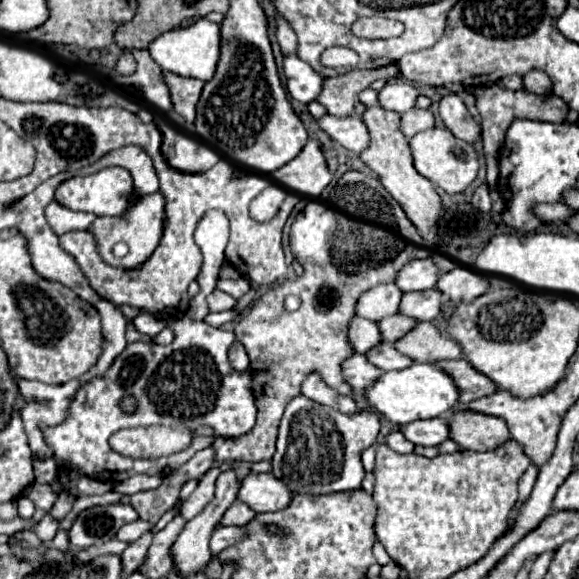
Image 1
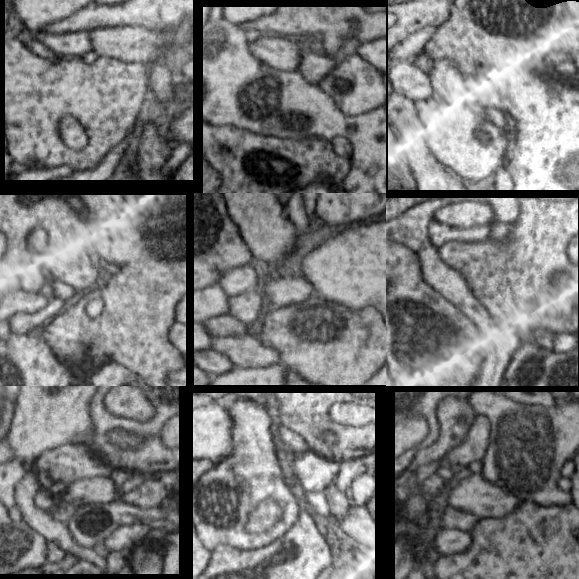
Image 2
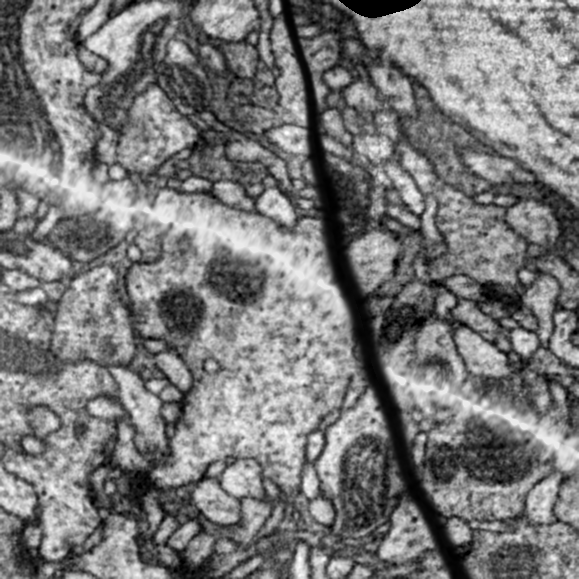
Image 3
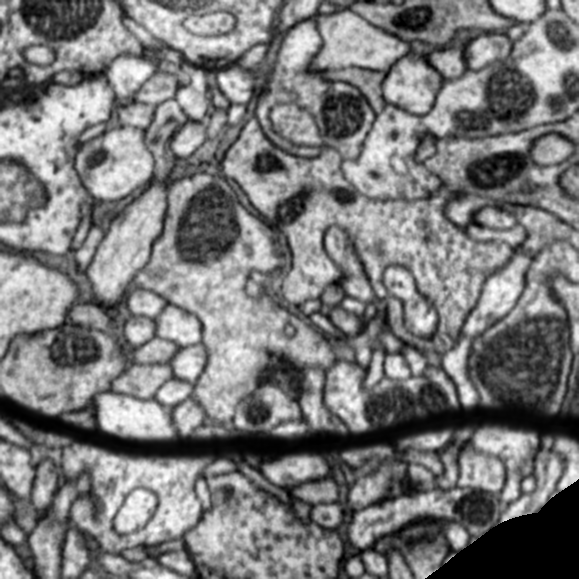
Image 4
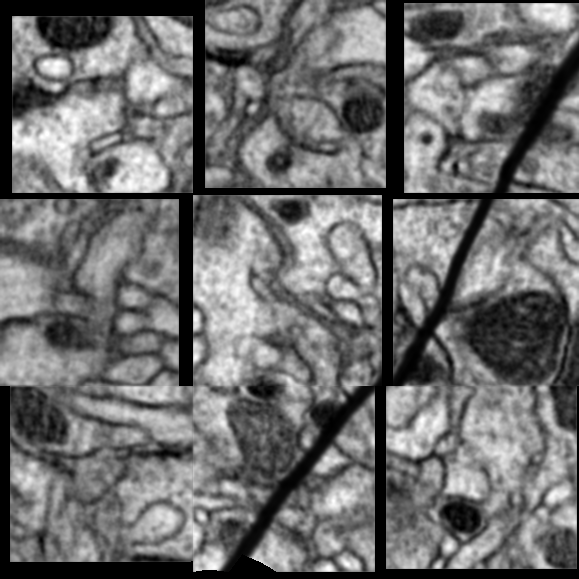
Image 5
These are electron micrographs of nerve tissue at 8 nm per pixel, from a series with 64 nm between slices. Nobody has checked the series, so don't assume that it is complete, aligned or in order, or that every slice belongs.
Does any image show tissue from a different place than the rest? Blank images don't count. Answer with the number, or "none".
3

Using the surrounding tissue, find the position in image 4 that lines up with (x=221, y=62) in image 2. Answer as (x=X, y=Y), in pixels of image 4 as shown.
(x=553, y=60)

